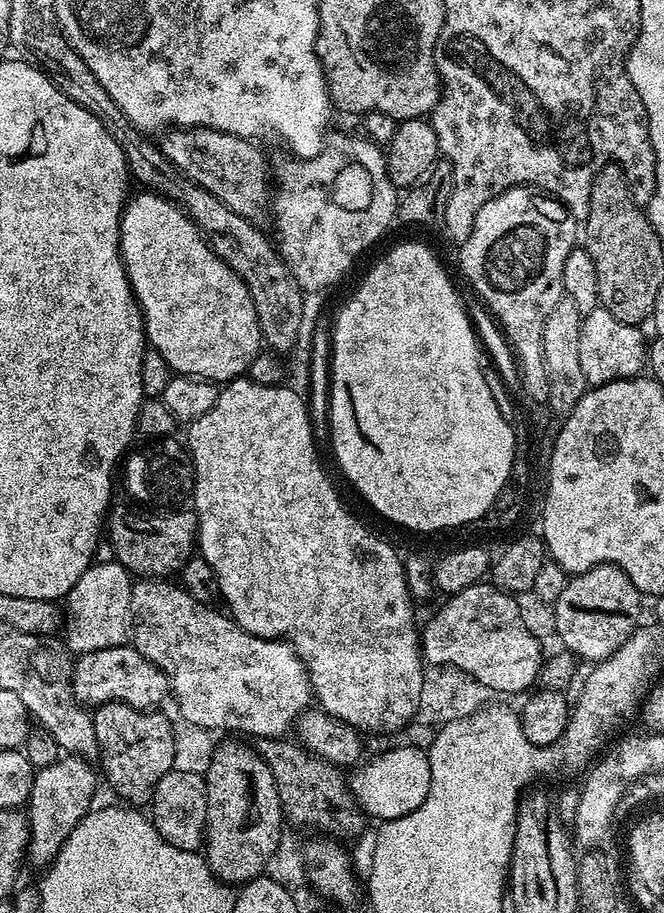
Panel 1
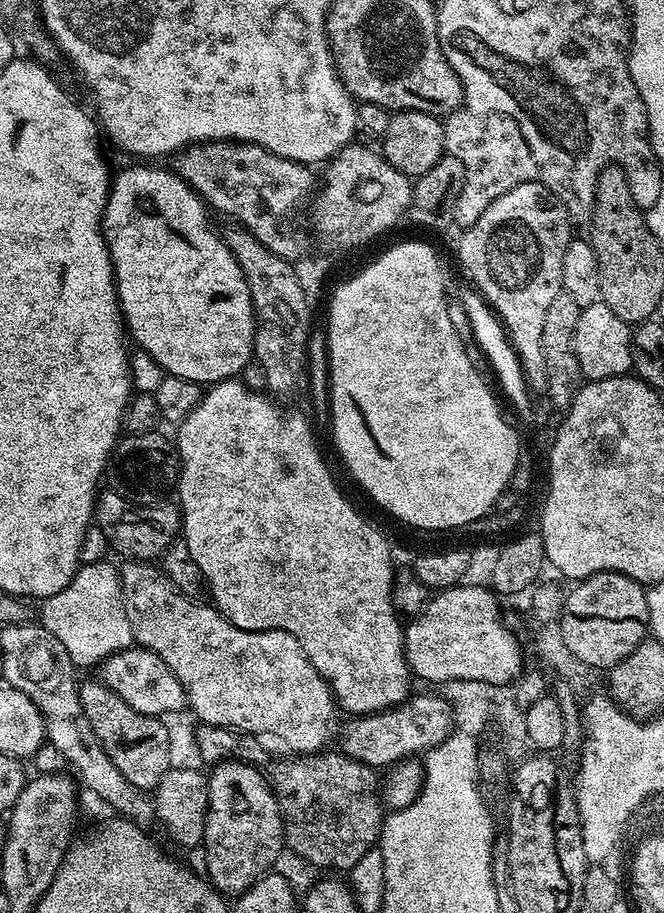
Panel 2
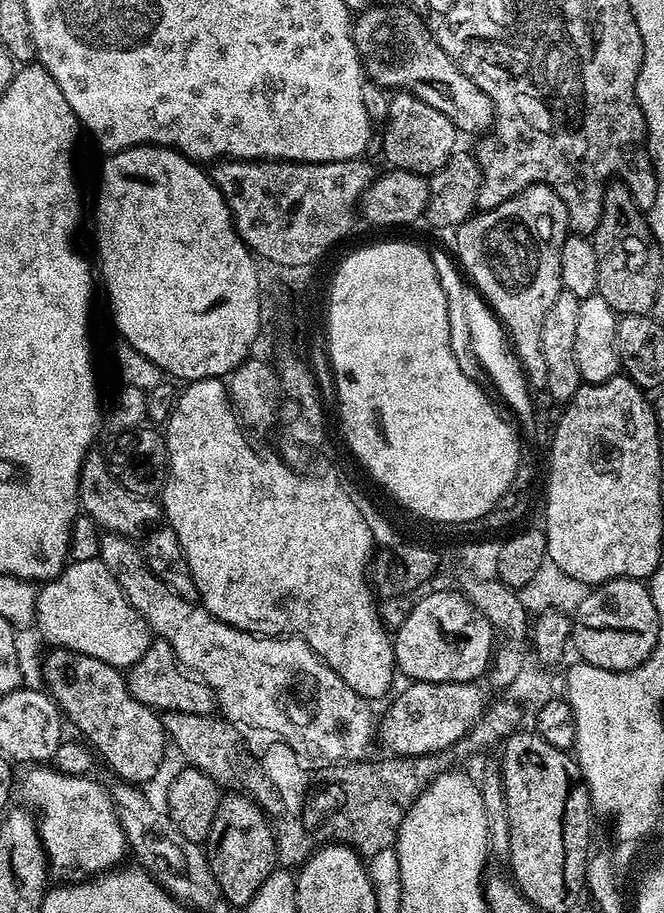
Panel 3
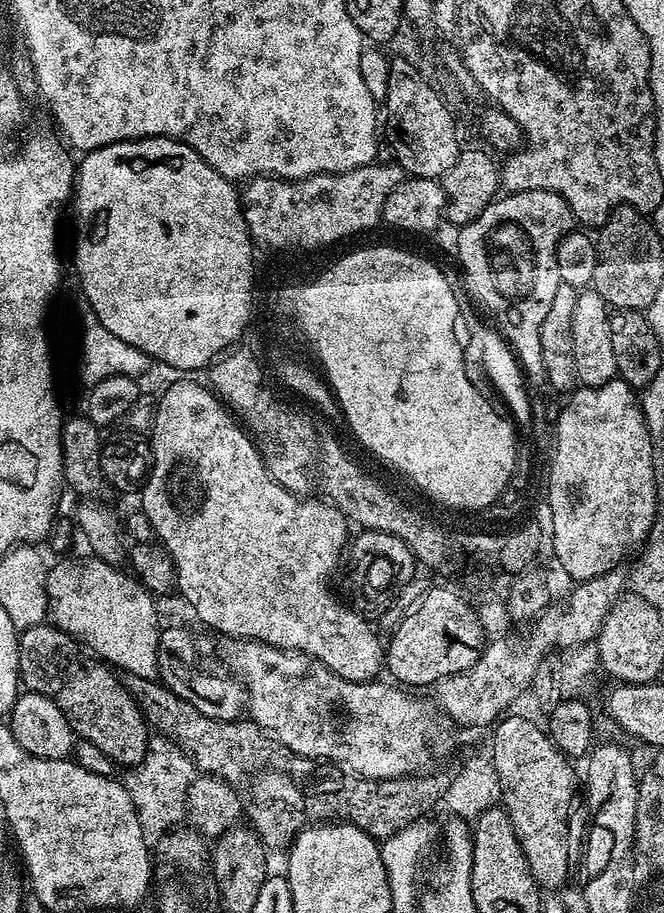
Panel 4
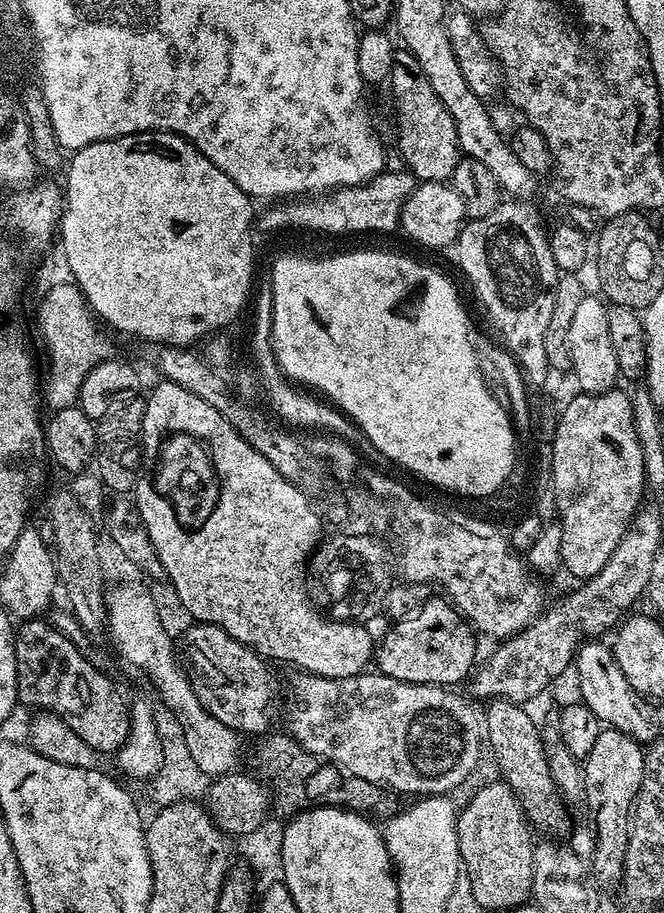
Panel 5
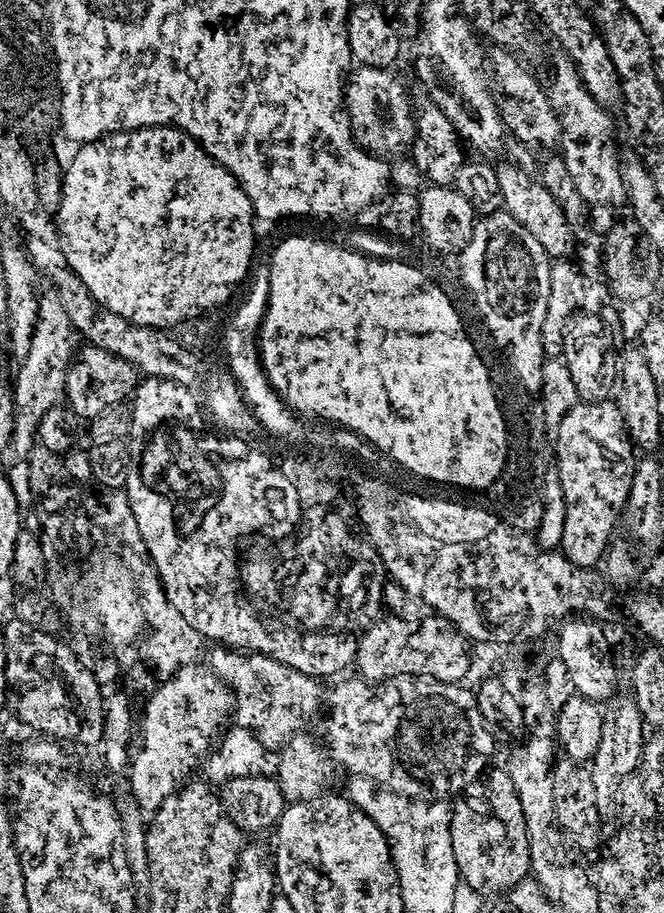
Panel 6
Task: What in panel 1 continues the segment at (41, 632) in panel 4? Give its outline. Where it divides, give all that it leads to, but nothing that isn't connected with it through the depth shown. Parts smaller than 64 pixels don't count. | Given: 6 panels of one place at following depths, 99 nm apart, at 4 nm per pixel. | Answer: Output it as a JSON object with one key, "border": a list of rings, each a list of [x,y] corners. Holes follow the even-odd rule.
{"border":[[[101,704],[92,712],[94,734],[98,738],[98,764],[104,767],[108,784],[121,796],[121,801],[132,806],[144,806],[151,801],[158,782],[168,772],[173,771],[174,762],[174,724],[160,713],[160,710],[141,710],[125,704]]]}

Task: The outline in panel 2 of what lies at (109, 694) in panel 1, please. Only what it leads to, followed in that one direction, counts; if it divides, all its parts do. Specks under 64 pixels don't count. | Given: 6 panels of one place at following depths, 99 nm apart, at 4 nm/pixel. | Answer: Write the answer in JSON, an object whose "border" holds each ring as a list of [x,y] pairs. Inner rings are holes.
{"border":[[[139,646],[122,649],[106,657],[98,670],[100,683],[105,684],[114,694],[118,694],[118,698],[122,698],[126,706],[138,710],[138,714],[162,718],[172,710],[185,711],[188,699],[182,682],[178,682],[178,678],[174,678],[174,670],[170,670],[170,666],[166,666],[166,662],[162,662],[162,658],[158,658],[158,654],[150,650]]]}

